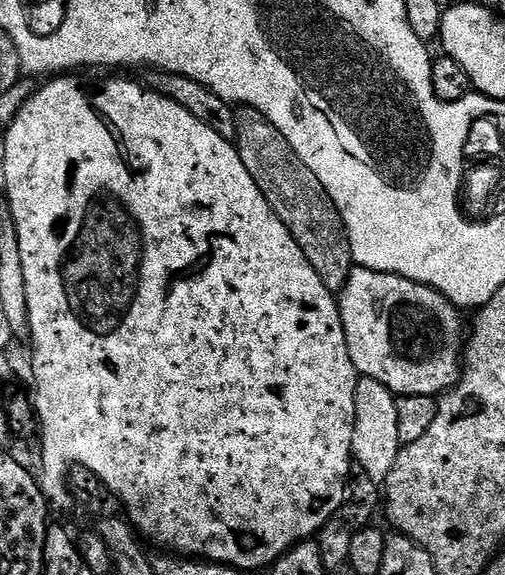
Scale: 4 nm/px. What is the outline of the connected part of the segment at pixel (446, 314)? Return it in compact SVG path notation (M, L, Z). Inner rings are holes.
M355 268L337 301L349 356L362 377L385 384L396 396L439 396L459 383L461 355L465 349L464 315L444 294L396 274Z

